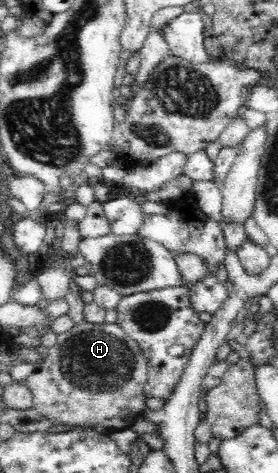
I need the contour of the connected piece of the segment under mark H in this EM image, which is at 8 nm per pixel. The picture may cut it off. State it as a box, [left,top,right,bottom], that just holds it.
[26,320,148,431]

